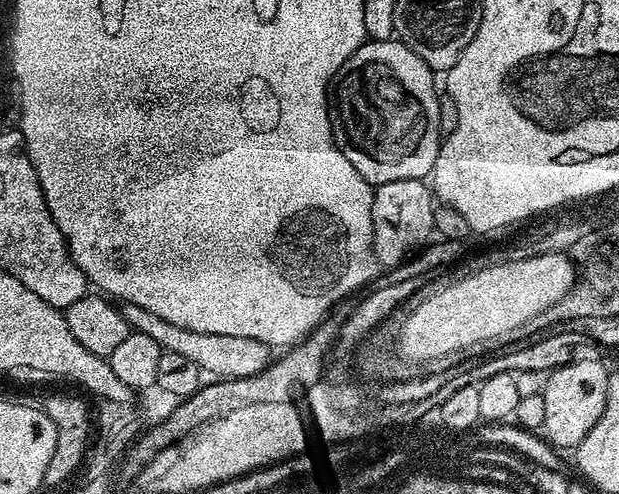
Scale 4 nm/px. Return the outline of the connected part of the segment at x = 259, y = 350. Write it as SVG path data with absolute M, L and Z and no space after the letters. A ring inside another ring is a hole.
M136 303L123 304L120 312L122 318L130 324L133 332L156 339L156 343L160 343L160 347L165 352L184 355L184 359L196 363L199 371L211 378L224 381L244 379L270 366L271 346L266 345L260 339L248 339L244 335L212 335L204 331L188 331L186 327L176 327L174 323L168 323L166 319L152 315L152 311L147 311L144 307L136 307Z

